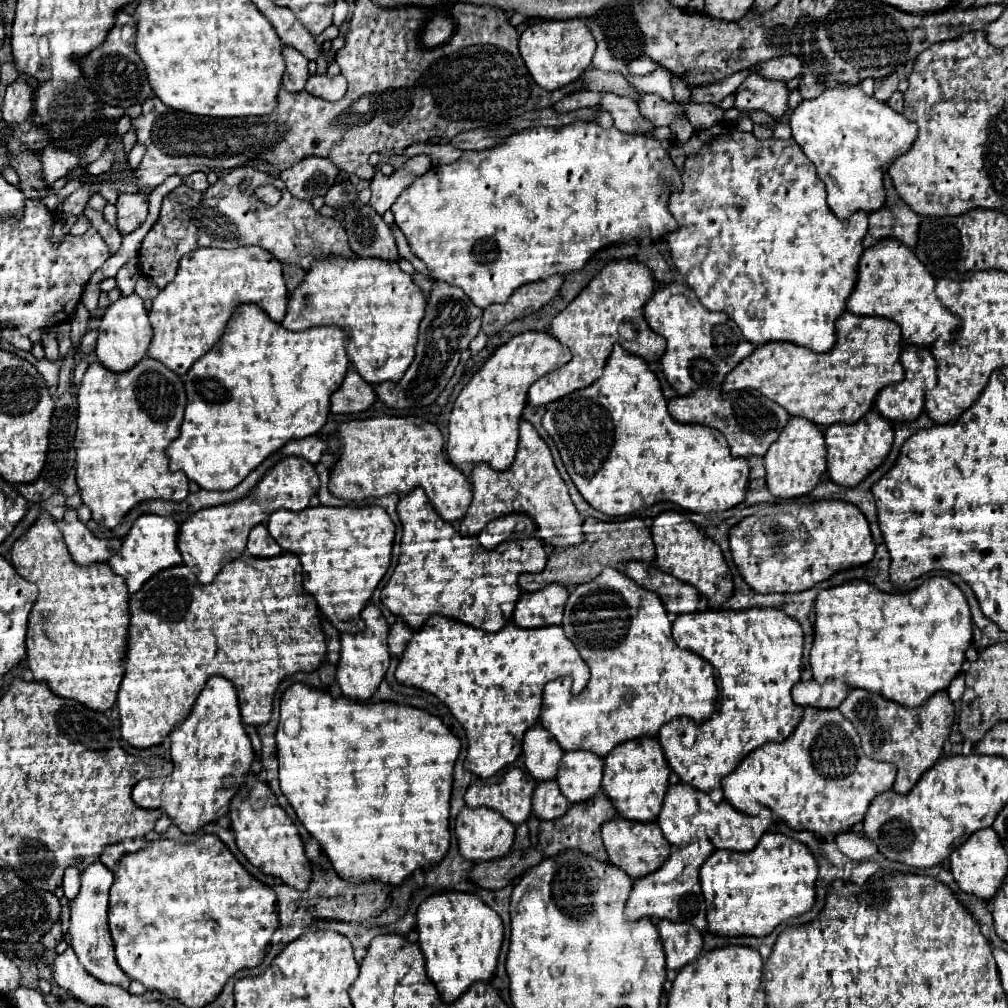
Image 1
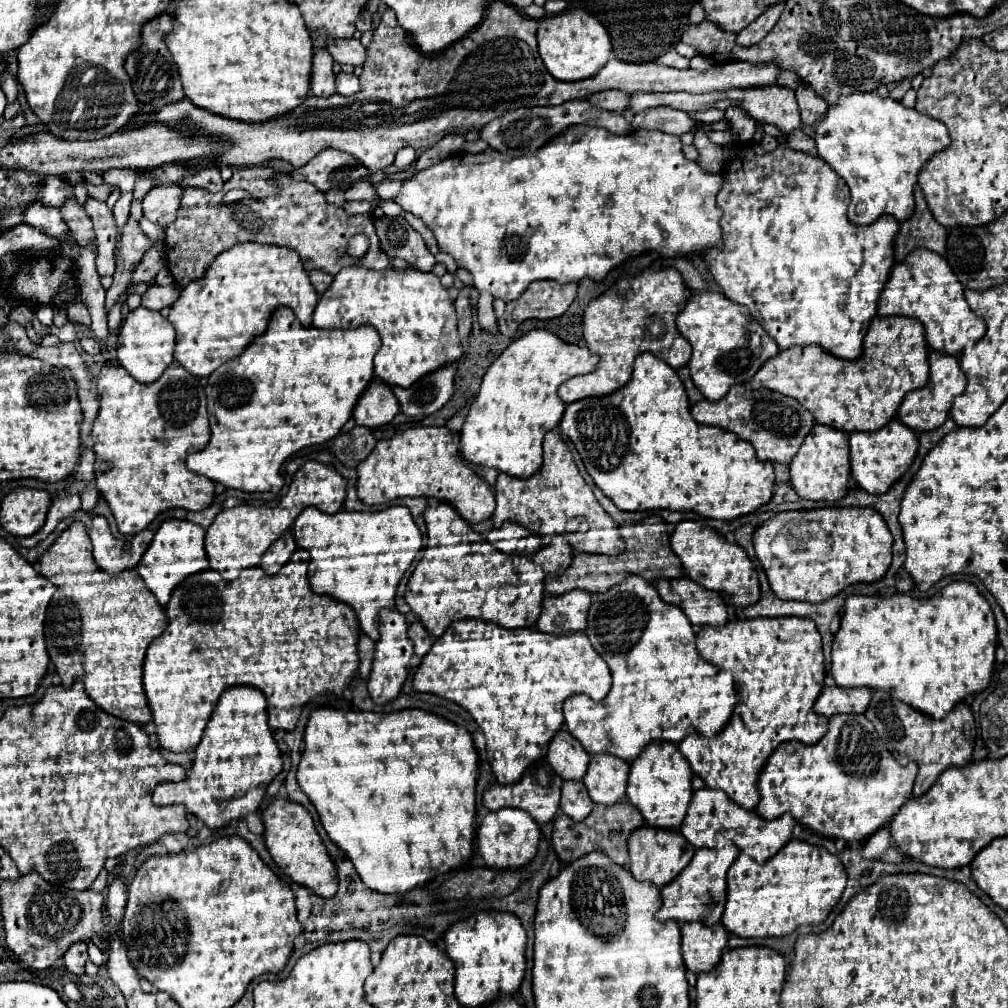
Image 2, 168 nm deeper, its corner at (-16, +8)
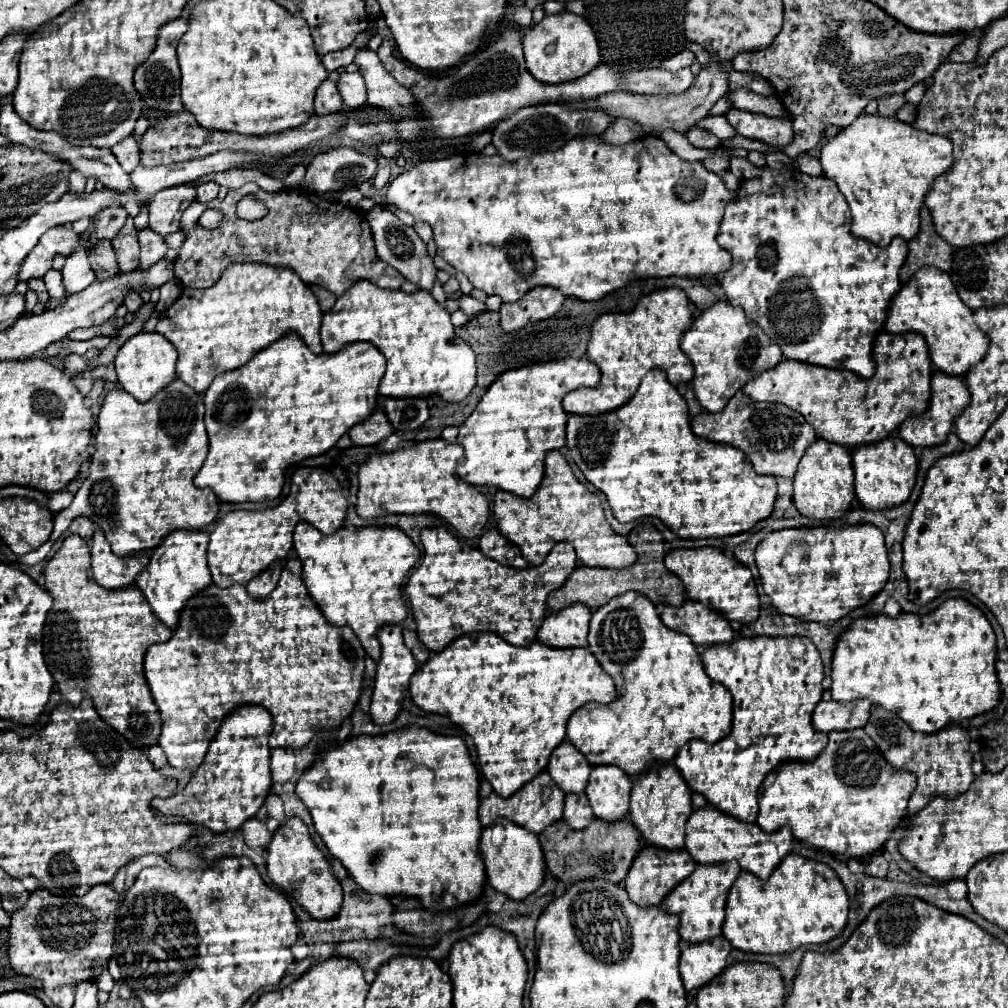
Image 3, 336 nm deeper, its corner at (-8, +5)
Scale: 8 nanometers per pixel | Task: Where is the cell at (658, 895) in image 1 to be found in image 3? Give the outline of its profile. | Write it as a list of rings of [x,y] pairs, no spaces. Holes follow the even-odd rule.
[[[736,861],[696,865],[692,875],[686,877],[680,885],[676,885],[668,893],[668,897],[664,897],[662,909],[680,917],[678,933],[680,933],[682,941],[700,943],[700,941],[708,941],[708,939],[720,935],[720,929],[724,923],[726,895],[728,895],[732,881],[738,877],[738,873],[740,873],[740,865],[736,865]]]

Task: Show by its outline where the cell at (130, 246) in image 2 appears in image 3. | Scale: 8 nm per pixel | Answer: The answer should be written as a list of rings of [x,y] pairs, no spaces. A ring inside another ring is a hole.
[[[128,215],[124,227],[118,231],[118,235],[112,239],[112,247],[116,253],[116,261],[118,261],[118,269],[122,273],[126,271],[134,271],[138,267],[138,259],[140,259],[140,247],[138,247],[138,237],[136,237],[136,227],[132,217]]]

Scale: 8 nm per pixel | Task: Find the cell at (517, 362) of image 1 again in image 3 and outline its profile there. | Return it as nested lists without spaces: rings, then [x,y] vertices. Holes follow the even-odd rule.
[[[572,357],[500,373],[472,415],[460,425],[456,443],[464,447],[464,461],[458,475],[472,485],[490,485],[520,497],[532,497],[544,475],[544,453],[564,447],[564,393],[582,385],[594,387],[598,381],[600,369],[594,363]]]

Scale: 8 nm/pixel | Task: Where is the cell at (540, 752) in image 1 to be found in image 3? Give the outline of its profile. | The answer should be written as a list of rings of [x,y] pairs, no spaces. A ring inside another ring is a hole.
[[[562,741],[550,755],[548,773],[564,793],[582,793],[588,783],[590,763],[570,741]]]

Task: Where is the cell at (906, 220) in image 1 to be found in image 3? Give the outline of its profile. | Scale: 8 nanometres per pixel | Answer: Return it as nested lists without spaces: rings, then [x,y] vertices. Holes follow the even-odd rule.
[[[922,207],[920,231],[916,237],[908,241],[908,257],[900,269],[900,281],[904,283],[922,265],[932,265],[942,271],[950,271],[950,265],[952,265],[950,261],[952,261],[952,247],[936,235],[930,213],[926,207]]]

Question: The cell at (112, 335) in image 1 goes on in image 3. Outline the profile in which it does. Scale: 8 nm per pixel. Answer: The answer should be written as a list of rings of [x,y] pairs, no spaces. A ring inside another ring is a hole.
[[[140,331],[130,337],[120,349],[114,359],[114,367],[118,373],[118,383],[124,391],[128,391],[138,401],[148,401],[158,393],[164,385],[168,385],[176,377],[176,349],[174,345],[156,331]]]

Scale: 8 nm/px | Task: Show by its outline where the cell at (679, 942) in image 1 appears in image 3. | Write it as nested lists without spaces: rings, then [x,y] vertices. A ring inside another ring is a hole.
[[[722,935],[714,937],[712,941],[684,945],[680,953],[680,977],[686,991],[700,989],[708,981],[712,981],[712,977],[722,973],[730,949],[732,945],[728,945],[728,939],[724,939]]]

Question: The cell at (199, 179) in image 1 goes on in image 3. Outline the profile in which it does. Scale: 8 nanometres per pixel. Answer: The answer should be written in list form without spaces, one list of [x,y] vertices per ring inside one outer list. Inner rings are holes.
[[[210,181],[210,183],[202,183],[202,185],[196,187],[196,199],[198,199],[200,203],[212,201],[216,195],[218,195],[218,185],[212,183],[212,181]]]

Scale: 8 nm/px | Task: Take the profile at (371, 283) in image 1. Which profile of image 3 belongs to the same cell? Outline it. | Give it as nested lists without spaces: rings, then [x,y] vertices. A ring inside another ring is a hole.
[[[358,279],[336,299],[334,307],[322,315],[320,339],[326,353],[334,353],[342,349],[344,343],[352,341],[368,341],[376,345],[386,357],[386,373],[380,379],[380,395],[384,397],[428,397],[436,393],[446,401],[462,401],[476,385],[474,351],[466,341],[456,337],[450,313],[424,289],[404,293],[400,289],[382,289],[370,281]]]

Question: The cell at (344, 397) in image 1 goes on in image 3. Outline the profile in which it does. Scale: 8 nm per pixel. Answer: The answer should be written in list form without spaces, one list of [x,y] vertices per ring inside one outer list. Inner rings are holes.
[[[376,407],[368,419],[356,423],[348,431],[354,445],[376,445],[378,441],[386,439],[390,433],[392,433],[392,425],[384,415],[382,407]]]

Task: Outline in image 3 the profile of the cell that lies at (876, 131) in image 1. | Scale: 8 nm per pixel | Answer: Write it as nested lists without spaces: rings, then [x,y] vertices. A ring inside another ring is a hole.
[[[860,113],[854,123],[842,127],[820,149],[824,175],[830,177],[852,211],[852,235],[888,247],[892,237],[910,239],[920,227],[918,211],[934,177],[950,169],[952,141],[914,129],[896,117]]]

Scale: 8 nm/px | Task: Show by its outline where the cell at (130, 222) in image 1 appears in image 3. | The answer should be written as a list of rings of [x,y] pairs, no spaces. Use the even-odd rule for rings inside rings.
[[[176,185],[162,189],[152,197],[148,203],[148,213],[150,213],[150,229],[166,235],[174,233],[180,229],[180,213],[196,199],[194,185]]]

